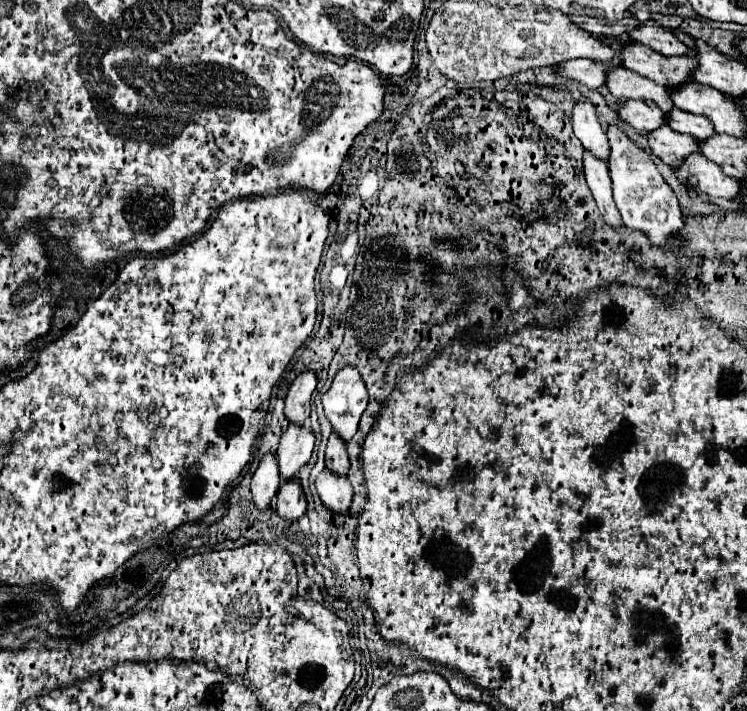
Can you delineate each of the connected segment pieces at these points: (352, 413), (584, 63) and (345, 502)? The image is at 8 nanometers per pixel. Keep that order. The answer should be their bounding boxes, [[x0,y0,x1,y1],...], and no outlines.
[[323,366,367,442],[555,54,621,90],[315,470,353,514]]

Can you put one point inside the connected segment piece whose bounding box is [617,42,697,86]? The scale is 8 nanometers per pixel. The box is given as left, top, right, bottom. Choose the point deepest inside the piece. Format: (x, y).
(673, 70)

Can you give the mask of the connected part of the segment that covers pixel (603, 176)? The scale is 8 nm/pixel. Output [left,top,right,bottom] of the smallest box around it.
[583,152,623,228]

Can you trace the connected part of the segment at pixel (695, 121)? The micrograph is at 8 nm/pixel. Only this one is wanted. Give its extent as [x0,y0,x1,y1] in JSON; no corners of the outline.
[665,108,715,140]

